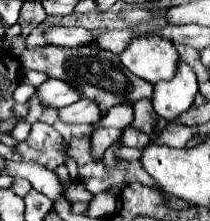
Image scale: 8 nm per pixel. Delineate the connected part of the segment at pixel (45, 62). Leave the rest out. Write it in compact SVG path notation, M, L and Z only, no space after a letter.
M42 45L36 49L24 49L20 55L22 67L34 69L34 71L44 71L48 77L62 79L70 83L72 87L82 91L82 97L92 99L98 103L102 111L112 109L114 105L120 103L136 103L144 97L152 97L152 85L146 83L144 79L136 77L134 73L128 73L124 69L120 57L112 51L104 49L64 49L58 45Z

